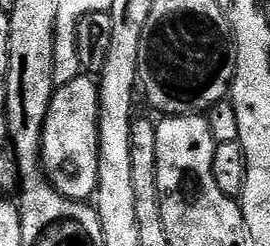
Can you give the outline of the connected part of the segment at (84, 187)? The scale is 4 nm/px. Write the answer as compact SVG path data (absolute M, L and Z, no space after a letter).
M81 76L70 84L56 86L42 136L44 173L52 187L67 198L88 200L98 184L99 85L91 77Z

